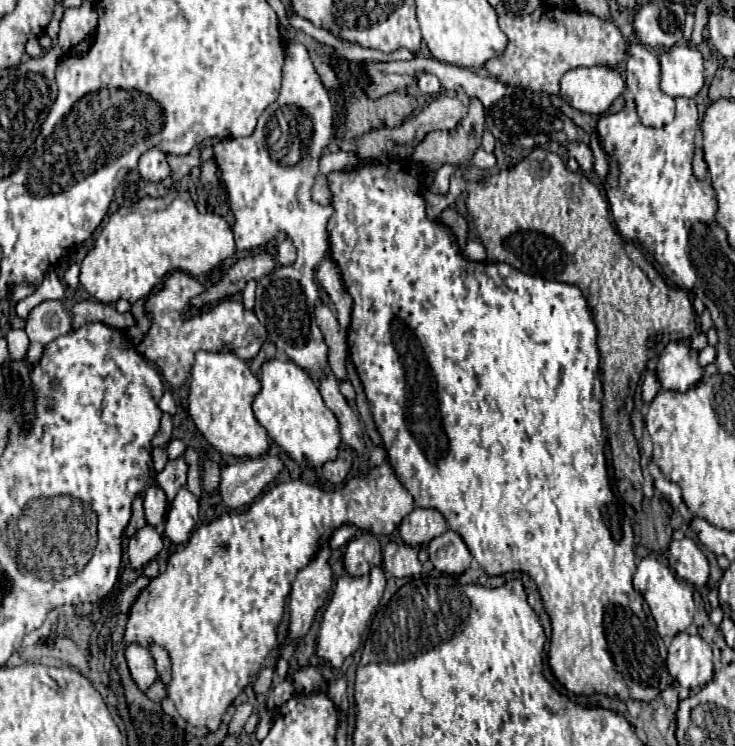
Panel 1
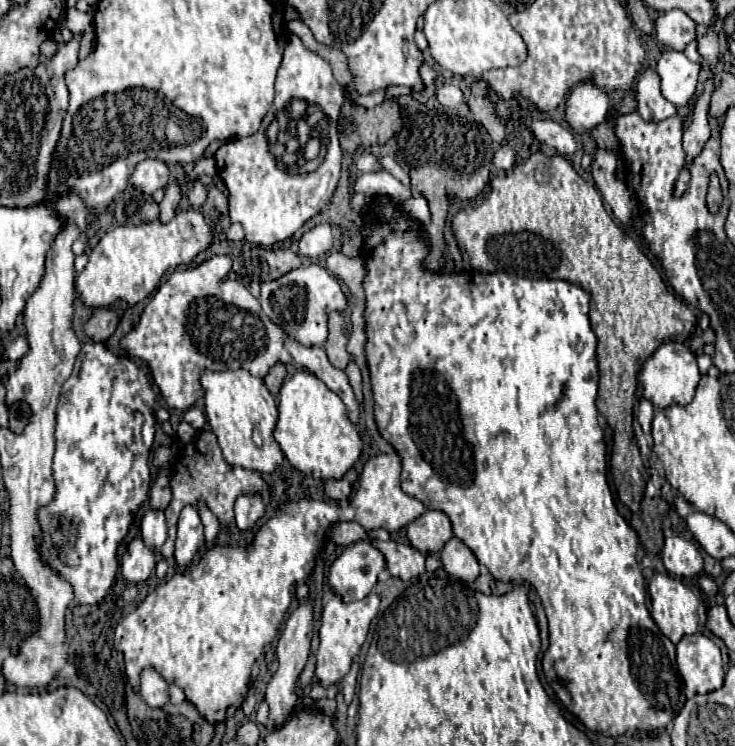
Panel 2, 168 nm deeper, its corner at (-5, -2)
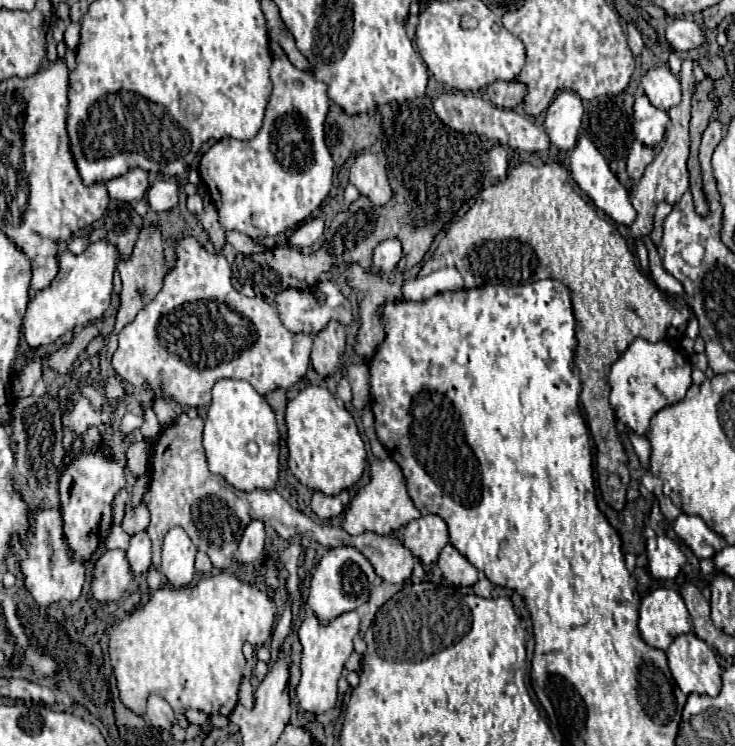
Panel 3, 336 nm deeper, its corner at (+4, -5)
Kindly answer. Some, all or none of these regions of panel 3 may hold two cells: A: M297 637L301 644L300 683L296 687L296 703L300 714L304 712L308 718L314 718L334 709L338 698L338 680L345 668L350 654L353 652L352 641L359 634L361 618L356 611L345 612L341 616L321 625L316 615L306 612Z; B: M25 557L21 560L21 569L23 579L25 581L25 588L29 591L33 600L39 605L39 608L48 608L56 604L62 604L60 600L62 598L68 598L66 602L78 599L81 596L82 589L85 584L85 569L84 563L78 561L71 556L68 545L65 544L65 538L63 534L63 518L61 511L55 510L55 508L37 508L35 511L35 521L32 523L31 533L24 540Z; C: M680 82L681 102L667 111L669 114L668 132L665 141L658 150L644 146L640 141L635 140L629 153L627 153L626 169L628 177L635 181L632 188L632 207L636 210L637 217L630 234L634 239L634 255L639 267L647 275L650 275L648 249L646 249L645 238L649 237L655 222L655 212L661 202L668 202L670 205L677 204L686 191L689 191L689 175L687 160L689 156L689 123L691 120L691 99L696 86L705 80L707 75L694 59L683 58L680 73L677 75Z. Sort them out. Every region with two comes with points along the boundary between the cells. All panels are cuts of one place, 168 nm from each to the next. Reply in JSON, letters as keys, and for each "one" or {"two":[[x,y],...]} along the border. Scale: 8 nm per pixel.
{"A":"one","B":"one","C":{"two":[[656,150],[653,160],[636,182]]}}

